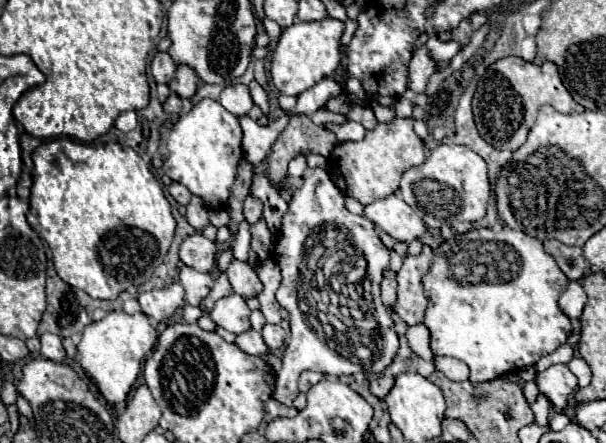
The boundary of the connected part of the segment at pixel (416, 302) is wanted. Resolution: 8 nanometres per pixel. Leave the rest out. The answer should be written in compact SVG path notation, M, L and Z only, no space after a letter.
M423 246L419 256L407 256L401 270L397 272L397 302L395 314L405 320L409 326L423 322L423 314L427 308L427 298L423 294L421 278L427 274L433 262L433 250Z

